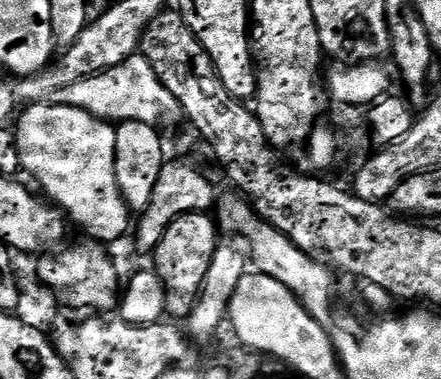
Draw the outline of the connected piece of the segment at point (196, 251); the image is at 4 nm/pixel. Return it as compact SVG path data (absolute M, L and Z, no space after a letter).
M203 212L183 214L171 222L167 234L163 234L163 242L152 249L152 267L165 287L165 310L170 317L188 317L197 305L197 298L201 295L201 287L207 278L207 272L211 270L211 260L215 258L219 243L216 223L218 221L212 215Z

